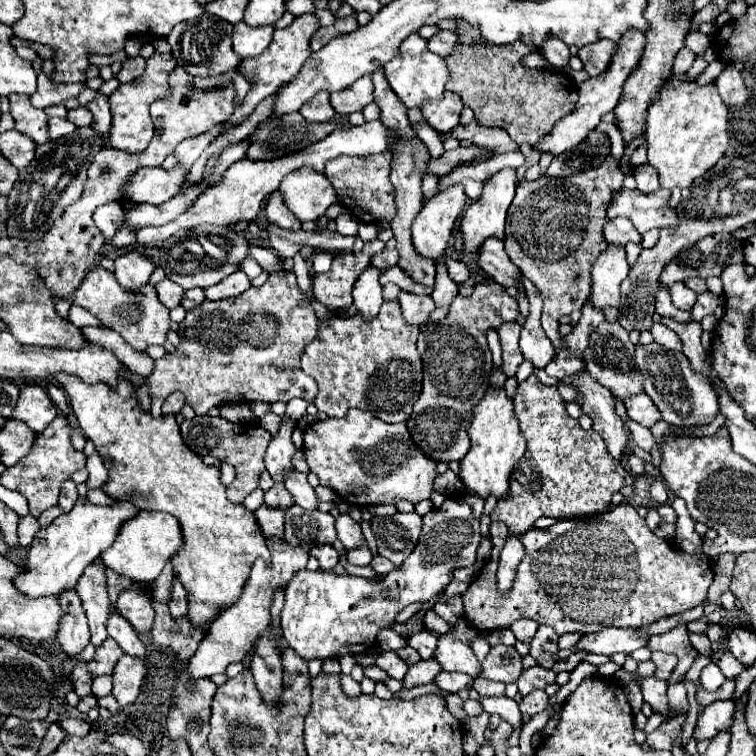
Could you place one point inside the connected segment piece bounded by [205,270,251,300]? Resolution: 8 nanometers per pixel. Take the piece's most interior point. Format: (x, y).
(236, 283)

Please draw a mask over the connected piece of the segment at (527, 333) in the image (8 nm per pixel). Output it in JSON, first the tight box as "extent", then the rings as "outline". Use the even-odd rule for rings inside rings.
{"extent":[521,276,555,368],"outline":[[[525,276],[521,280],[525,286],[525,296],[529,300],[529,316],[525,318],[525,324],[521,330],[521,350],[523,350],[523,356],[535,364],[535,368],[545,368],[549,360],[553,360],[555,352],[553,352],[553,344],[545,336],[539,322],[541,294],[531,280],[525,280]]]}

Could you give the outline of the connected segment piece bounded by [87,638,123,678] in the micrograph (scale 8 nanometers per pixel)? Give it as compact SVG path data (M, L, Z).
M107 638L105 644L101 644L101 648L97 648L95 656L89 664L89 672L93 672L91 678L97 678L97 676L107 676L113 672L113 666L117 664L119 656L123 654L121 646L113 640L113 638Z

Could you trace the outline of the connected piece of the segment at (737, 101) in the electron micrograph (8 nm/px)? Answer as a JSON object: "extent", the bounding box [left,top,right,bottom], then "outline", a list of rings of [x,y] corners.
{"extent":[715,64,749,106],"outline":[[[729,64],[721,76],[715,80],[715,86],[719,88],[721,98],[729,104],[729,106],[743,106],[749,100],[749,88],[743,82],[741,76],[743,64]]]}

